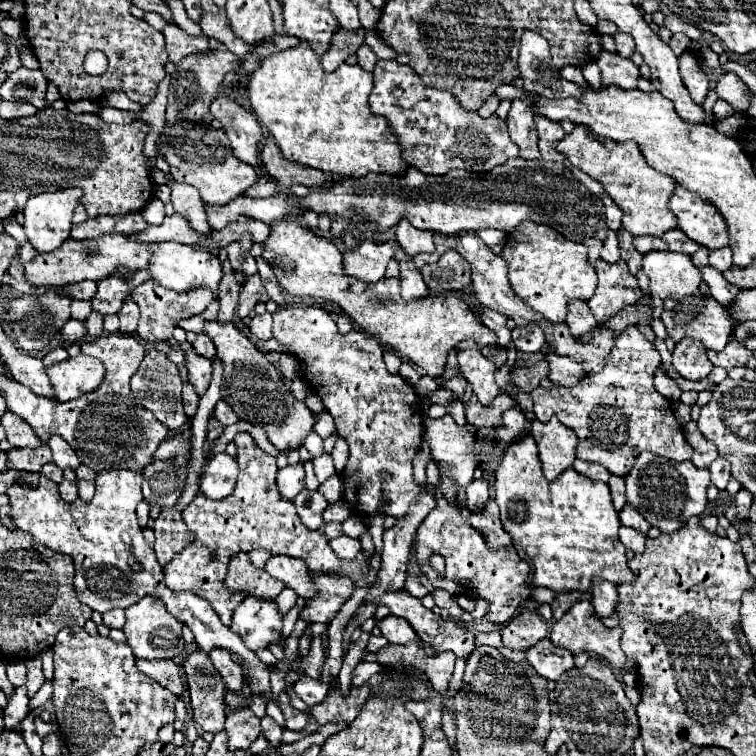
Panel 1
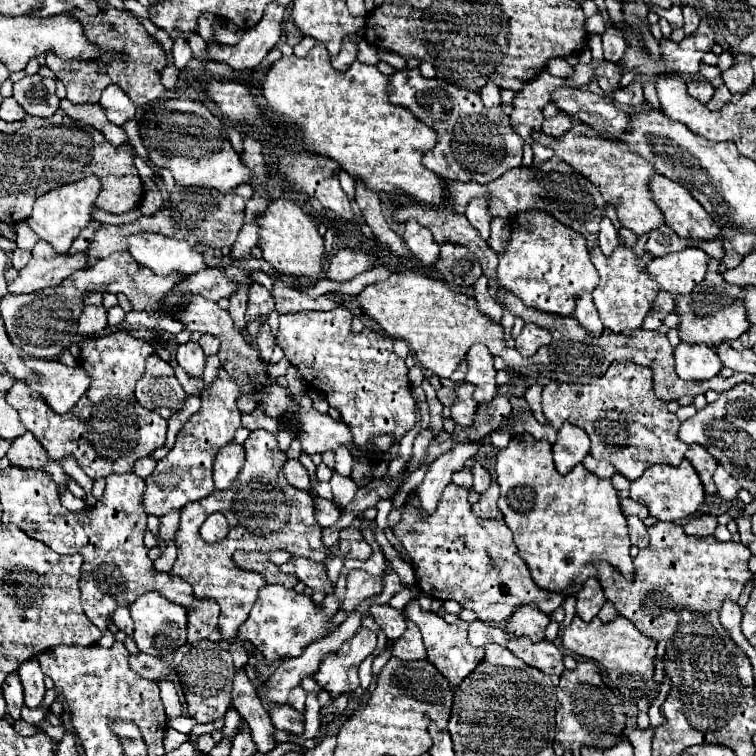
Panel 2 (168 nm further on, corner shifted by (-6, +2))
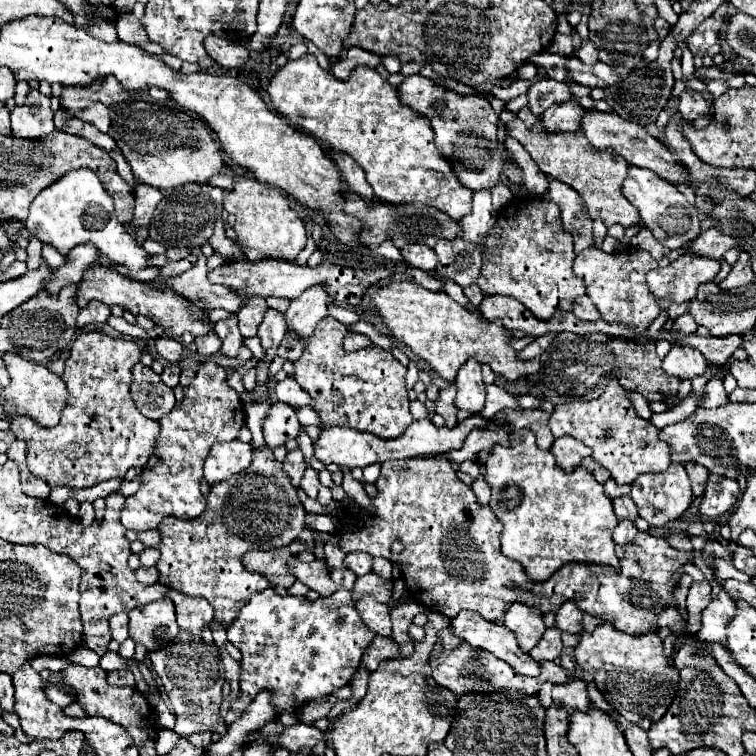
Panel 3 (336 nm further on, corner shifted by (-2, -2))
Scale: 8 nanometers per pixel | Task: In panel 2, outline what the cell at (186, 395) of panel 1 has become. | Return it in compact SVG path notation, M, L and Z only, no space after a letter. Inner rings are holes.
M176 366L174 370L176 370L176 378L178 378L178 382L180 382L180 386L184 388L184 392L186 392L186 394L194 394L194 396L198 396L198 394L202 392L202 388L204 388L202 378L190 376L190 374L188 374L188 372L184 372L180 366Z

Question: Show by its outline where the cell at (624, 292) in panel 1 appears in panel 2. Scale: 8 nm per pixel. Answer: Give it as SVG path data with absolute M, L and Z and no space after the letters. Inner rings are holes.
M596 246L590 250L590 260L600 276L600 282L598 282L596 290L592 292L592 296L594 296L594 304L600 312L604 326L610 328L614 334L624 334L624 332L642 328L642 322L644 322L648 310L652 308L652 304L660 292L658 284L654 284L650 280L650 276L644 272L646 262L642 258L638 258L632 248L626 248L626 246L616 246L610 256L604 256L600 252L600 248Z

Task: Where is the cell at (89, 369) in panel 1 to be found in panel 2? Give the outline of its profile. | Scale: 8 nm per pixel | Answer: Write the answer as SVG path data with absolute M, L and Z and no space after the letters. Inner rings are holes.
M24 358L24 364L32 370L32 376L24 382L38 392L56 414L70 412L90 386L90 376L80 366L70 368L58 360L34 358Z

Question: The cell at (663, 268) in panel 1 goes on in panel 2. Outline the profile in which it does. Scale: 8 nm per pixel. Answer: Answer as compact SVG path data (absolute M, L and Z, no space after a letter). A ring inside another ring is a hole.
M686 248L676 254L654 258L648 264L648 276L666 292L690 294L696 284L706 276L708 254L700 248Z

